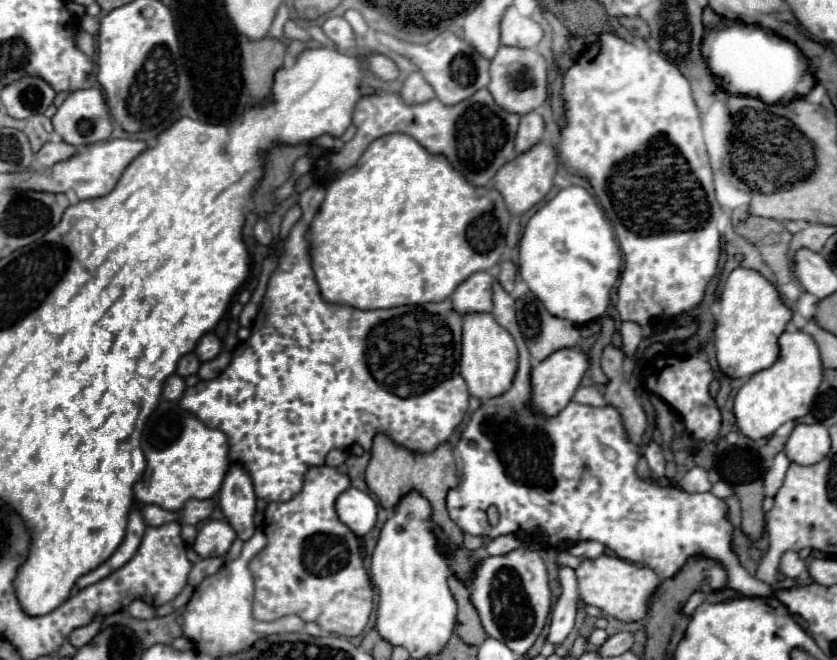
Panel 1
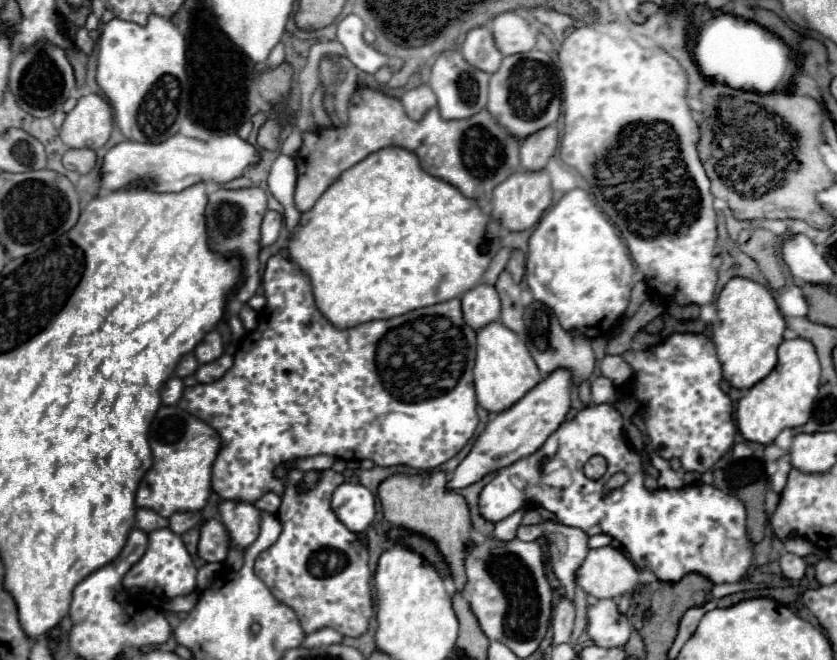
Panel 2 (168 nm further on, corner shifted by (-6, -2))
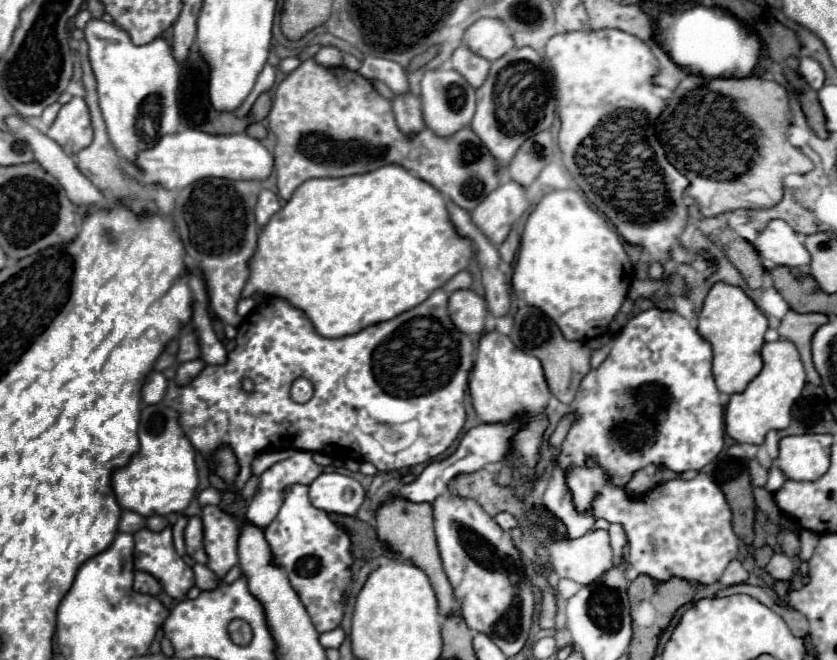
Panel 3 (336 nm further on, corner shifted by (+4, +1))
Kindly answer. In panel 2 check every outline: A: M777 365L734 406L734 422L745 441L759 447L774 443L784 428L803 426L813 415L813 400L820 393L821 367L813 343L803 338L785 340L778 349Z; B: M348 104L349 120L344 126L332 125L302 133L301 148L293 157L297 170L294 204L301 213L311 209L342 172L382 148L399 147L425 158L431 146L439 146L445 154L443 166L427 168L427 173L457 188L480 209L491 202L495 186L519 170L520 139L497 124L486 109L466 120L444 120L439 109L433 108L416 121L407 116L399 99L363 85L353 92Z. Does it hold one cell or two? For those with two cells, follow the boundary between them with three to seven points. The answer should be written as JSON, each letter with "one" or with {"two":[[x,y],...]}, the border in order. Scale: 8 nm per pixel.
{"A":"one","B":"one"}

